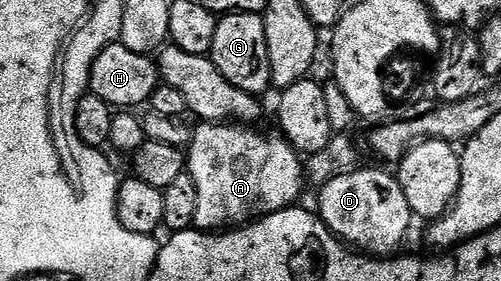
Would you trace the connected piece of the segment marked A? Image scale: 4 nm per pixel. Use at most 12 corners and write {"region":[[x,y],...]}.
{"region":[[200,123],[186,149],[194,227],[292,207],[305,164],[282,135]]}

